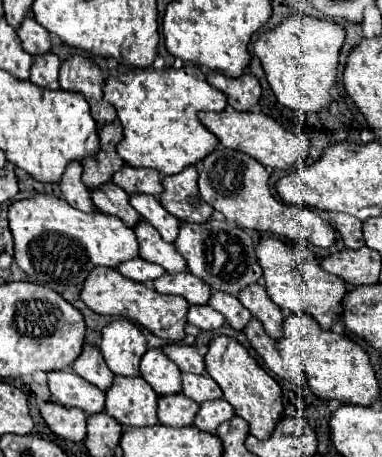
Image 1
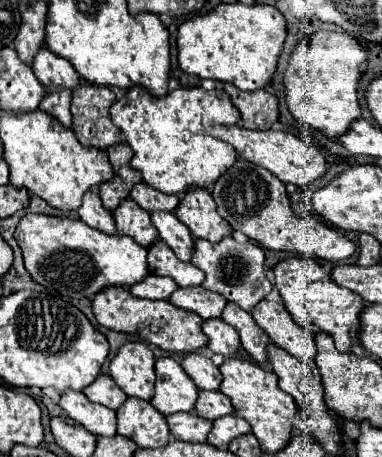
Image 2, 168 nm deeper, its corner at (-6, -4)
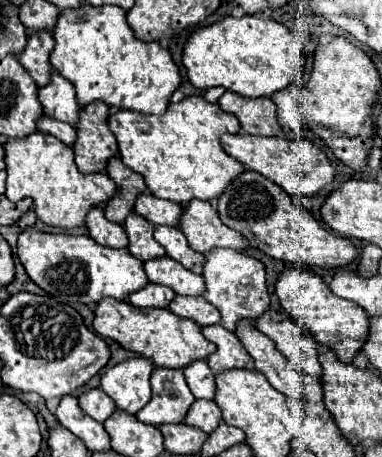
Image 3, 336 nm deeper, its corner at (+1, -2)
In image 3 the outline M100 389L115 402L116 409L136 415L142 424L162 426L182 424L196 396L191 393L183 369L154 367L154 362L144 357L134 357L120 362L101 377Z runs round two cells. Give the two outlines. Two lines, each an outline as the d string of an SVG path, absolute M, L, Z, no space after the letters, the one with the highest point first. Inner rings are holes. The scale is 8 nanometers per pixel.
M134 357L120 362L101 377L100 389L115 402L116 409L137 415L152 396L150 378L154 362Z
M154 367L150 378L152 396L148 404L142 410L137 411L137 420L142 424L151 426L162 426L170 424L182 424L189 412L196 396L191 393L183 369L167 369Z

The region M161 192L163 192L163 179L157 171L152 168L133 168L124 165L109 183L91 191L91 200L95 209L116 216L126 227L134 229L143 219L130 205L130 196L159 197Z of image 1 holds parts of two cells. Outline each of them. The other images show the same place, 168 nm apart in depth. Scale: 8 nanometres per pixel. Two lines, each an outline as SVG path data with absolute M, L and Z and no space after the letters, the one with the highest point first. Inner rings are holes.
M124 165L114 174L112 180L127 195L152 195L159 197L163 192L163 179L161 174L152 168L133 168Z
M112 181L91 191L95 209L110 216L116 216L126 227L134 229L143 220L140 213L130 205L130 195Z

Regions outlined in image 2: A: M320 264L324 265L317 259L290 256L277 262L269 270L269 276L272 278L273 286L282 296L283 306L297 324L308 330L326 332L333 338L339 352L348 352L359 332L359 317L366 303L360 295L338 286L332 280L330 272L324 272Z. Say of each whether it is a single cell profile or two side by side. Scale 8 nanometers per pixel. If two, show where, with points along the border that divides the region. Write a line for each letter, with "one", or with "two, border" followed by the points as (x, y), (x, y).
A: one

